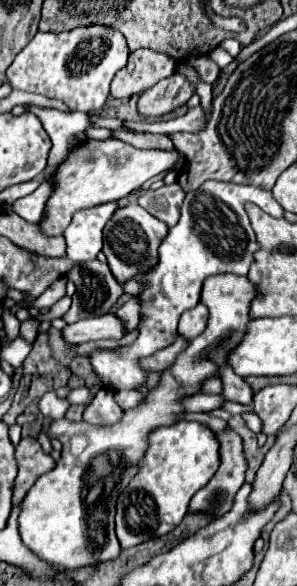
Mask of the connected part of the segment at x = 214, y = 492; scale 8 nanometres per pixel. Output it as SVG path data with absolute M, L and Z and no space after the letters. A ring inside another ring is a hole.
M230 426L224 428L222 432L216 432L216 440L220 442L220 468L214 474L214 478L192 496L192 502L190 502L190 508L188 508L188 514L194 514L194 512L212 514L214 520L220 518L222 514L226 514L232 508L234 496L240 490L240 486L244 484L244 476L246 476L246 470L248 470L248 462L246 462L244 450L242 450L242 438Z

